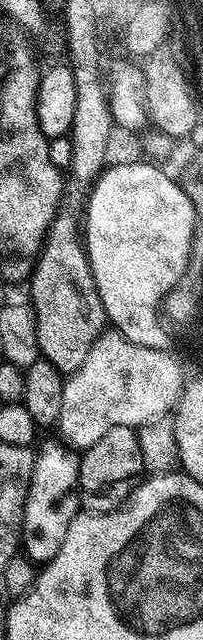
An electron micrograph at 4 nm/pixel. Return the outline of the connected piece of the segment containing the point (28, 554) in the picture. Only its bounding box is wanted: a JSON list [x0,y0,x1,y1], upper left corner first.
[21,446,81,564]

